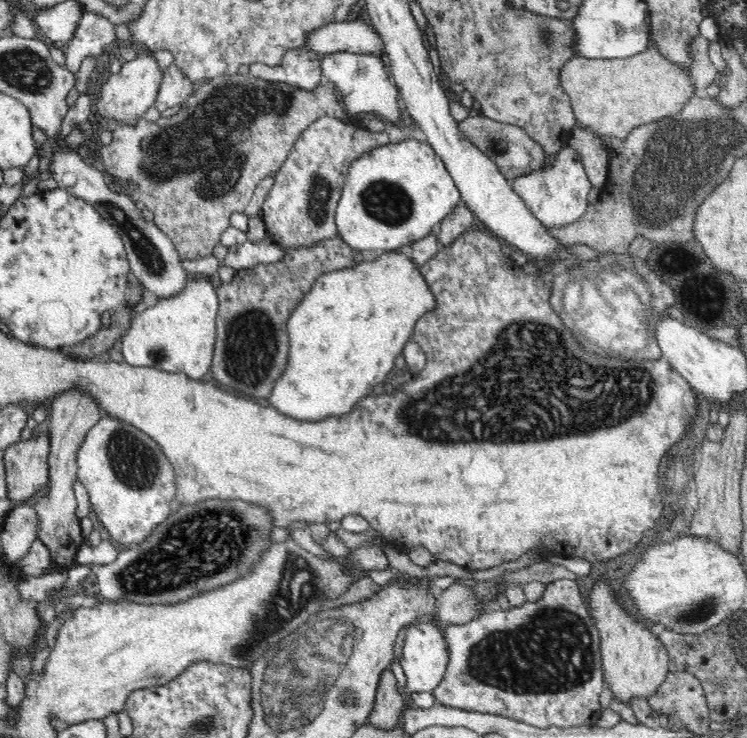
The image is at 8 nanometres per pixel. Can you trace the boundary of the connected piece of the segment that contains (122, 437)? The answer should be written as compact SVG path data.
M106 414L78 450L78 478L90 494L96 516L120 544L140 546L174 514L172 502L178 500L174 464L148 434Z

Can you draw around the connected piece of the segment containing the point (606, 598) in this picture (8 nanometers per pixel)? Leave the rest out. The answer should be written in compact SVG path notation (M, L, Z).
M610 582L604 588L604 584L598 584L592 592L592 614L596 622L596 628L600 632L600 650L602 650L602 666L604 666L604 682L612 694L612 700L634 708L636 700L650 702L658 692L660 686L666 682L668 668L670 668L670 654L654 638L648 626L634 620L634 616L628 616L620 604L616 602L616 596L610 590Z

